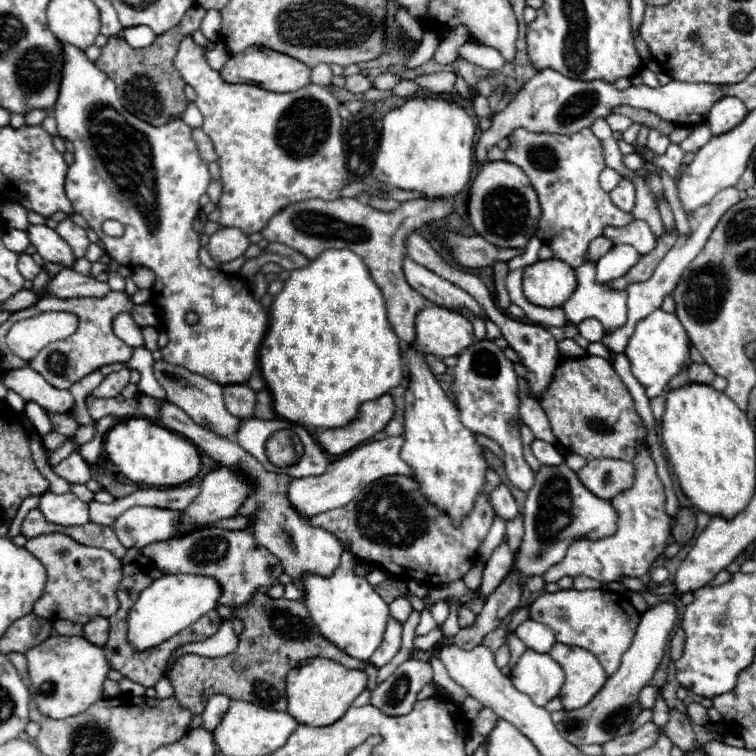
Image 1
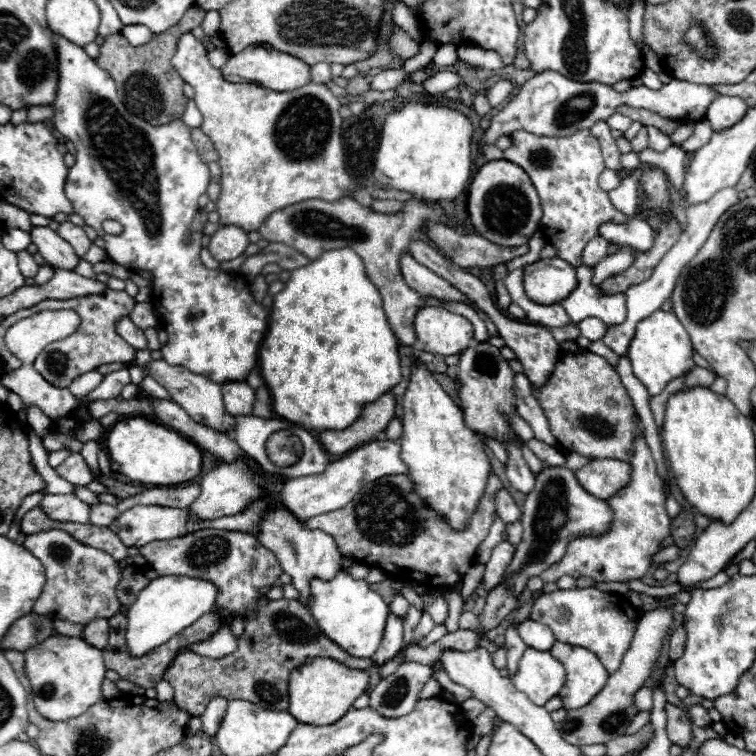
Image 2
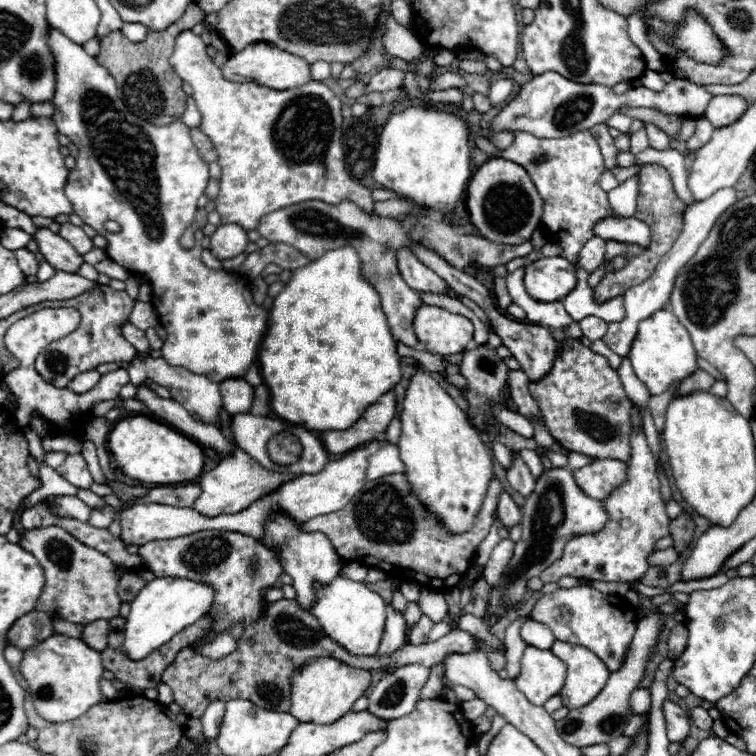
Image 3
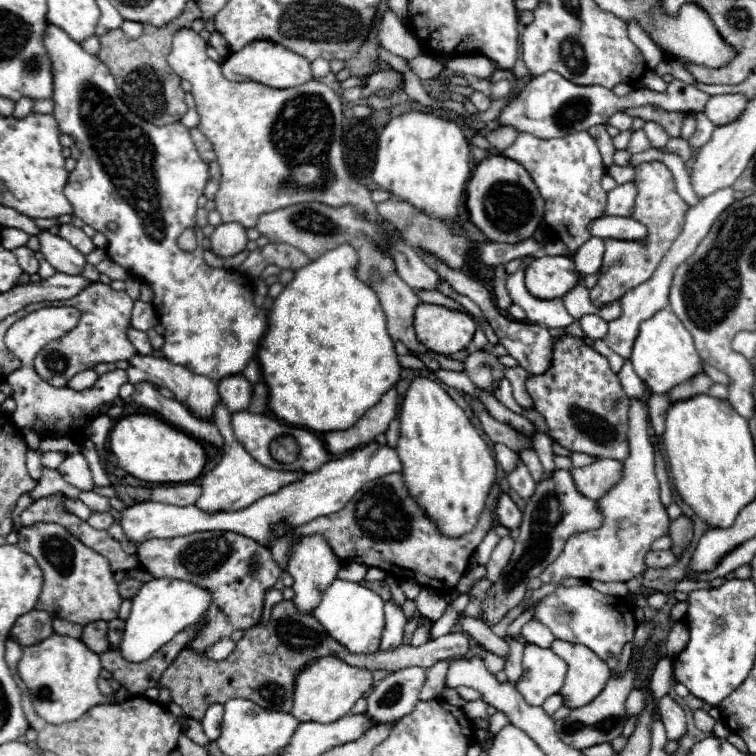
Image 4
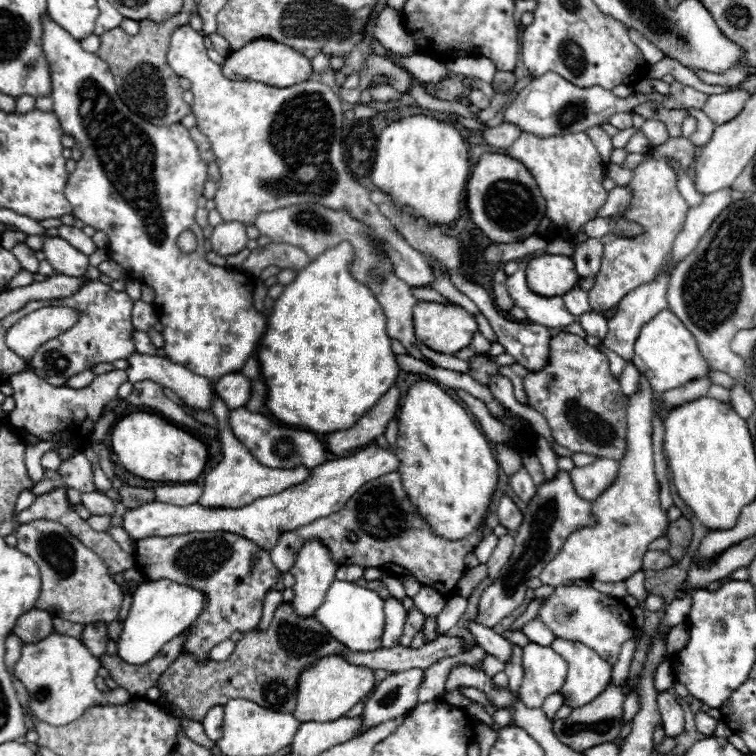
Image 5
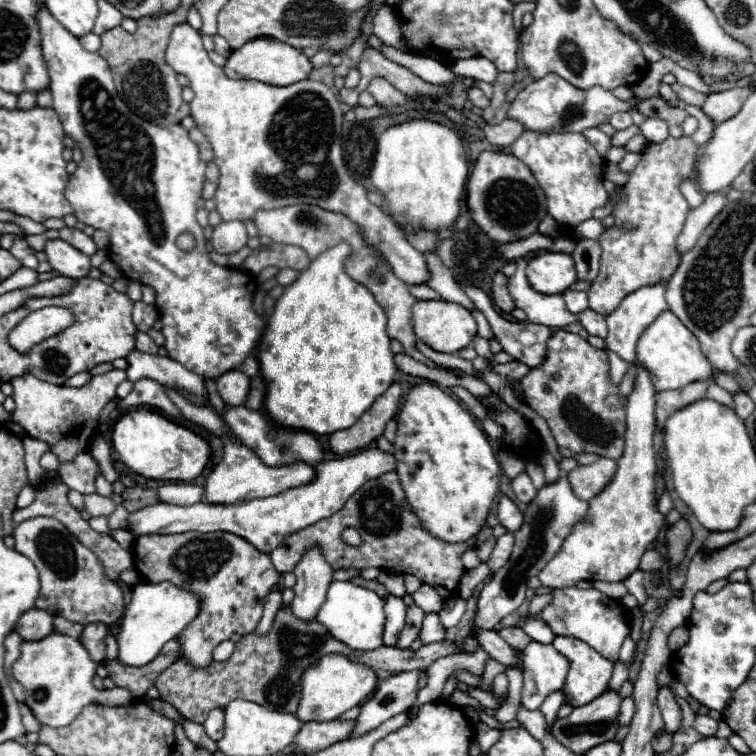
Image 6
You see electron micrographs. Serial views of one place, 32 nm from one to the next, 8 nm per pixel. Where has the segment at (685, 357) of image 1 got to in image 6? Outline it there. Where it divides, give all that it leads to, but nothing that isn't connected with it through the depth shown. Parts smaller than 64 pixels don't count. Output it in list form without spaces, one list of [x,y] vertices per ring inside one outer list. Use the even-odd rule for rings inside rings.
[[[670,310],[662,312],[642,332],[642,336],[636,344],[636,364],[642,364],[648,370],[656,392],[682,388],[696,380],[712,380],[714,372],[720,372],[716,368],[712,368],[712,364],[704,358],[696,336]]]

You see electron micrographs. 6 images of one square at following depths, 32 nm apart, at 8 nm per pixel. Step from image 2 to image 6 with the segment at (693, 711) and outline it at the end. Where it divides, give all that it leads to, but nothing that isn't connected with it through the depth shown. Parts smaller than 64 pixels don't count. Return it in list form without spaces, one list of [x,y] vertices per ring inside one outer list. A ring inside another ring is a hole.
[[[696,714],[696,722],[694,722],[694,728],[704,734],[704,736],[714,736],[716,734],[716,728],[718,728],[718,722],[714,718],[710,718],[708,714]]]

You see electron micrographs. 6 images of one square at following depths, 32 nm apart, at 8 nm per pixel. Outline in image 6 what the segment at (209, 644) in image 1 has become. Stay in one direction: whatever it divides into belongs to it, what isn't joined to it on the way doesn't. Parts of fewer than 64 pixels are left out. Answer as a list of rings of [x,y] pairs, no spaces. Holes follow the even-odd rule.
[[[226,640],[226,642],[222,642],[222,644],[218,644],[216,648],[214,648],[214,660],[226,660],[226,658],[230,658],[232,656],[232,652],[234,652],[234,642],[232,640]]]

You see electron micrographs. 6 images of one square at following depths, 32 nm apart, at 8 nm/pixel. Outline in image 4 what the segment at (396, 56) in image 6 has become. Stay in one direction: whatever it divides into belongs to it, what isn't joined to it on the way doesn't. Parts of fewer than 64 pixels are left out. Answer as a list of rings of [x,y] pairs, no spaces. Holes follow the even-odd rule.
[[[424,54],[408,60],[408,66],[410,66],[410,70],[412,70],[418,78],[424,78],[424,80],[436,80],[436,78],[440,78],[445,69],[445,66],[438,64],[434,58],[424,56]]]

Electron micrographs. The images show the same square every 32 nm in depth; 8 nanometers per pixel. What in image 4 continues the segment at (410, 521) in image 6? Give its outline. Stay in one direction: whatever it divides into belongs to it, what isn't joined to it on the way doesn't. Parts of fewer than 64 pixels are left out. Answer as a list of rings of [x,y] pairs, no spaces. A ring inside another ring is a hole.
[[[386,474],[382,478],[376,478],[364,484],[362,490],[358,490],[358,494],[354,494],[354,498],[340,512],[315,518],[297,527],[294,534],[277,540],[272,546],[272,558],[284,570],[288,564],[288,558],[286,558],[288,546],[292,545],[295,538],[322,534],[326,536],[328,544],[334,548],[334,554],[344,564],[356,562],[368,568],[374,566],[386,572],[392,570],[404,576],[412,576],[416,582],[424,586],[436,588],[440,592],[448,592],[448,590],[454,590],[458,580],[466,574],[468,558],[474,554],[476,546],[488,534],[492,526],[492,512],[500,492],[502,490],[496,482],[490,488],[484,512],[480,514],[472,532],[460,538],[448,538],[448,536],[442,536],[440,530],[436,530],[436,524],[422,512],[422,508],[410,496],[402,474]]]

